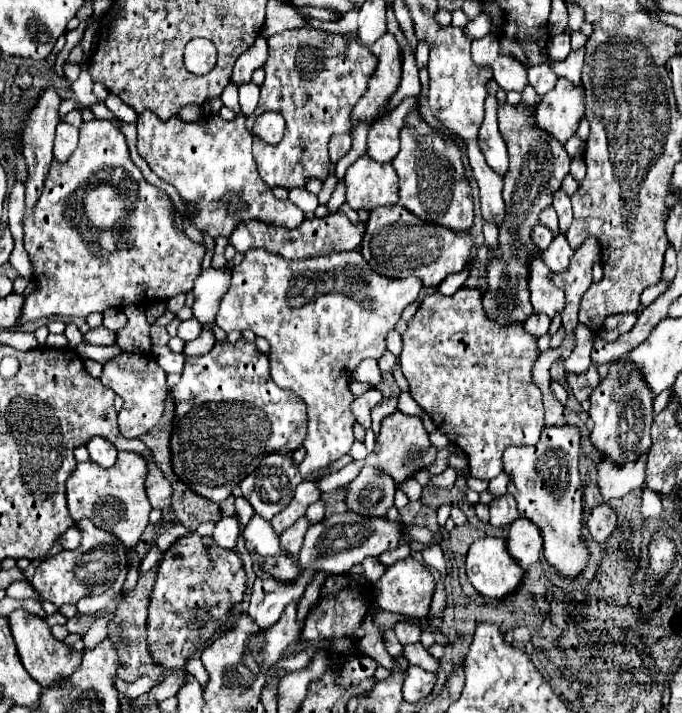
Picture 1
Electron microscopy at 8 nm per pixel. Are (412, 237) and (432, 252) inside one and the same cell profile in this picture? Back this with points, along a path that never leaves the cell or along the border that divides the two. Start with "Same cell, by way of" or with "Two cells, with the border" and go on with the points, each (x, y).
Same cell, by way of (421, 248)

